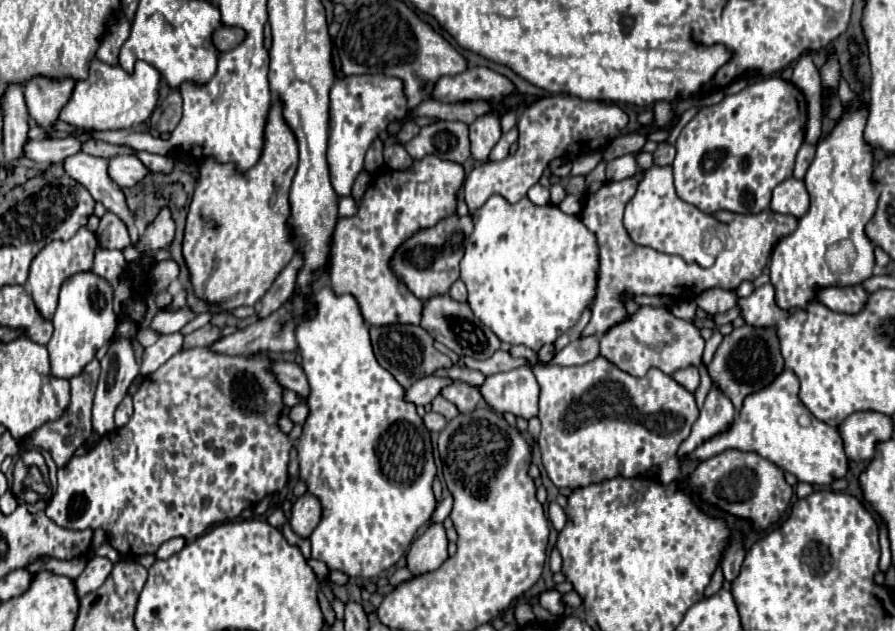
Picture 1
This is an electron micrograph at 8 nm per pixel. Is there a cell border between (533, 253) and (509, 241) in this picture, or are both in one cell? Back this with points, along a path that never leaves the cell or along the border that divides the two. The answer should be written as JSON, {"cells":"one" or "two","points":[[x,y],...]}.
{"cells":"one","points":[[523,245]]}

